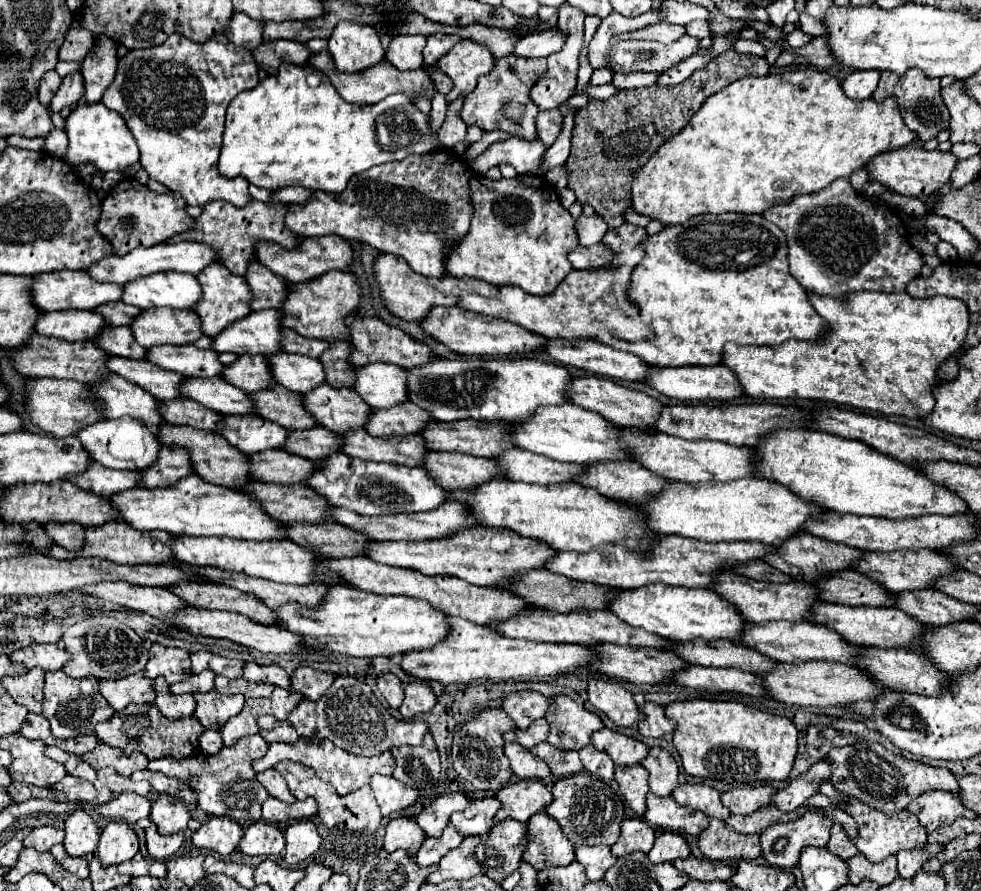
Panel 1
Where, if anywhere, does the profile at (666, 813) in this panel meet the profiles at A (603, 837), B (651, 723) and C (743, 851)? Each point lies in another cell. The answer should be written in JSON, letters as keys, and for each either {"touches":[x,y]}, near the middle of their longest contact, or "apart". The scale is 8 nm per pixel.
{"A":"apart","B":"apart","C":{"touches":[706,827]}}

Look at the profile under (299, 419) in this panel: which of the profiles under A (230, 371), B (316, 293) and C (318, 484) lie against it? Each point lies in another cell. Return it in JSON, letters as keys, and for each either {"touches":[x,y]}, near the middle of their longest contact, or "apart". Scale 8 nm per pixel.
{"A":{"touches":[263,389]},"B":"apart","C":"apart"}

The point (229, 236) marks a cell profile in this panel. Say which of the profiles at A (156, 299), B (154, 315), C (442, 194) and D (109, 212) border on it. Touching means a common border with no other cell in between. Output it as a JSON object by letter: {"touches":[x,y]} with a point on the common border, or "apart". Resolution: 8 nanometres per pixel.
{"A":"apart","B":"apart","C":{"touches":[287,227]},"D":{"touches":[182,232]}}

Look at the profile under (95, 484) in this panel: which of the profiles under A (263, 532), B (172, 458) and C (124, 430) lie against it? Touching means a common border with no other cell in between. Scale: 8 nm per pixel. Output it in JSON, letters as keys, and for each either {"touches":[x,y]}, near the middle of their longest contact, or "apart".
{"A":{"touches":[124,490]},"B":{"touches":[141,476]},"C":{"touches":[113,467]}}

